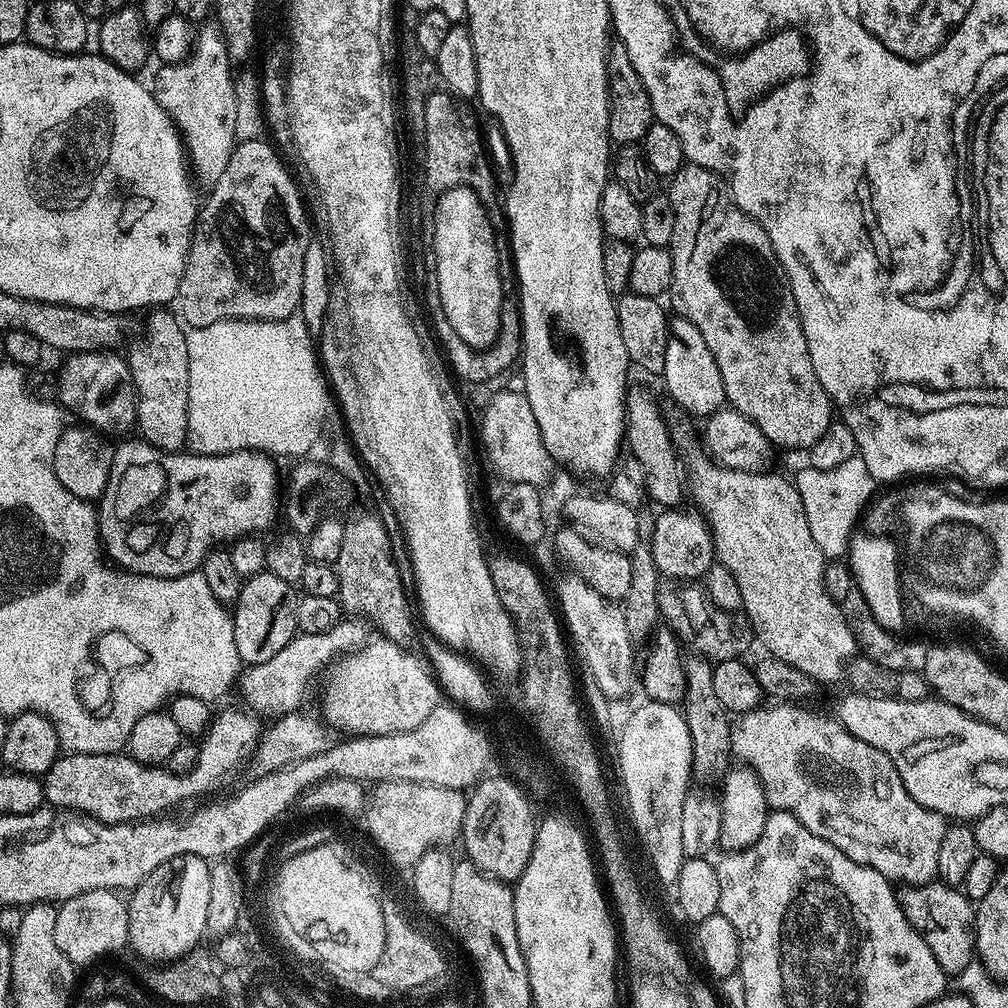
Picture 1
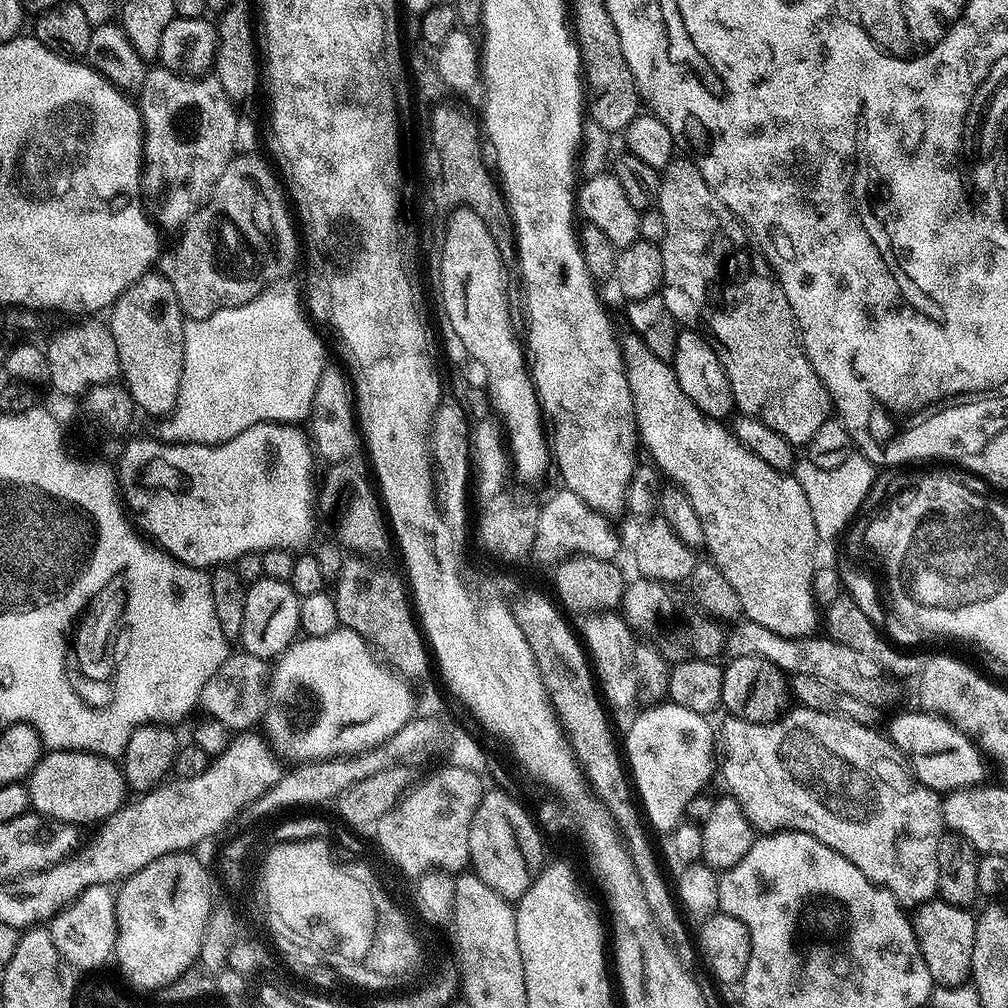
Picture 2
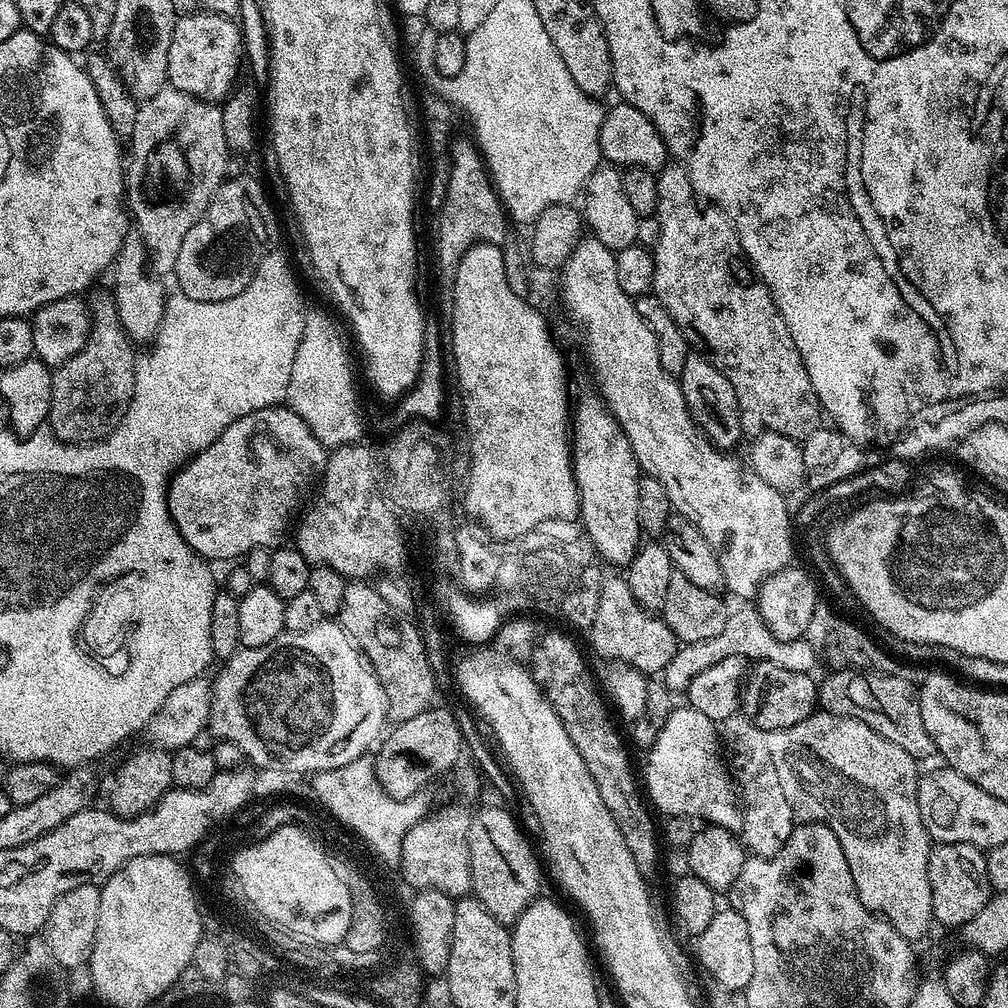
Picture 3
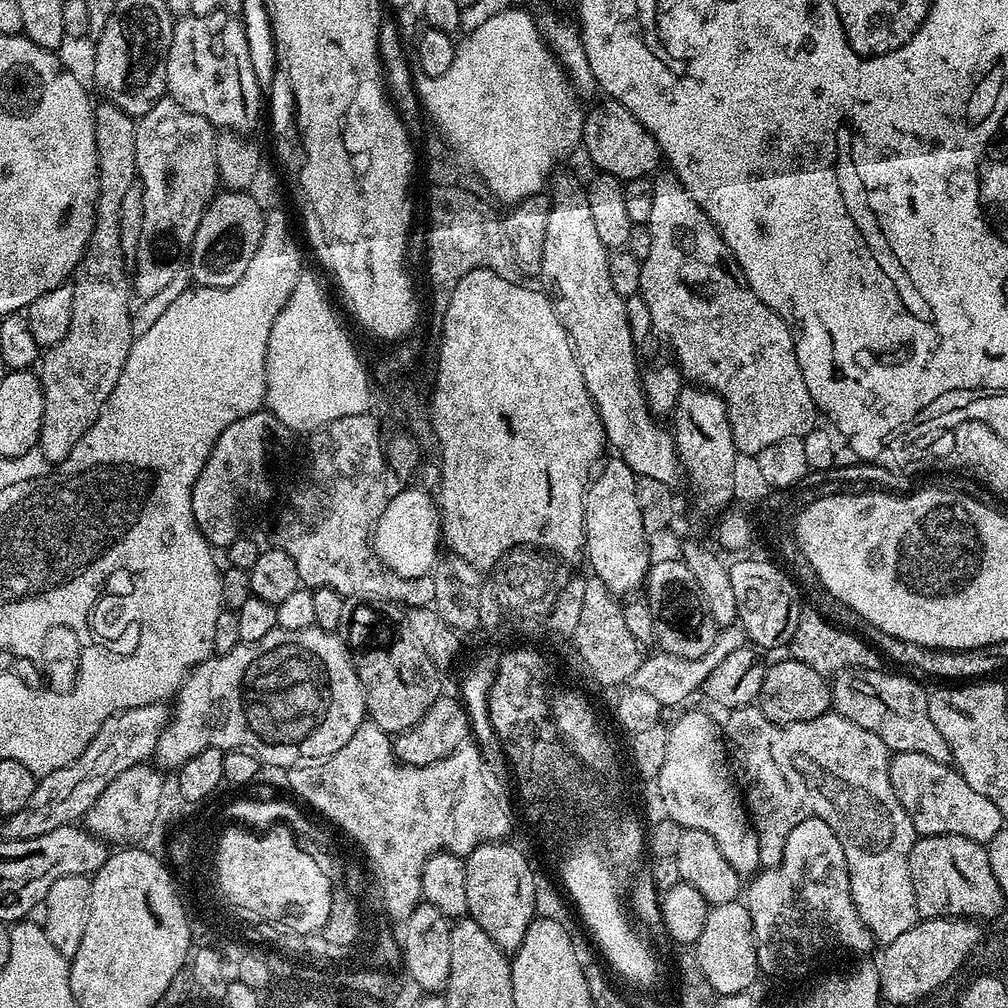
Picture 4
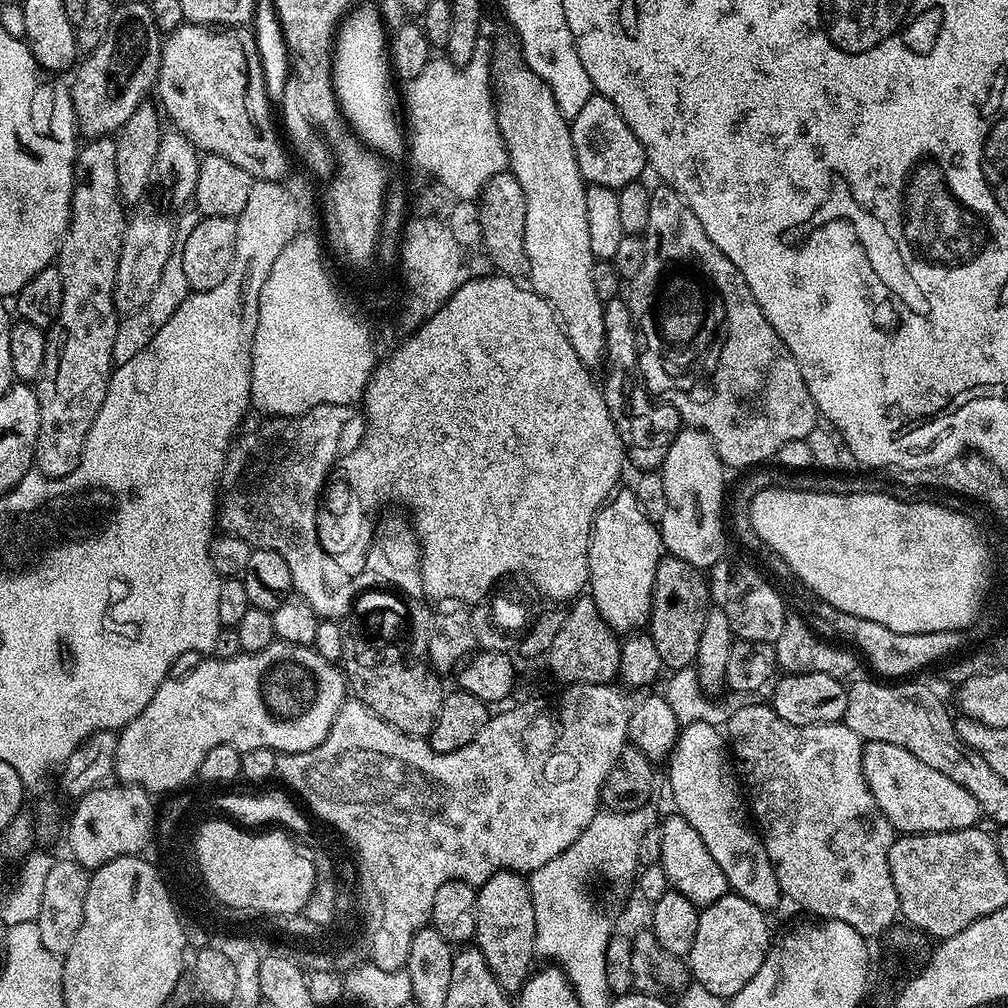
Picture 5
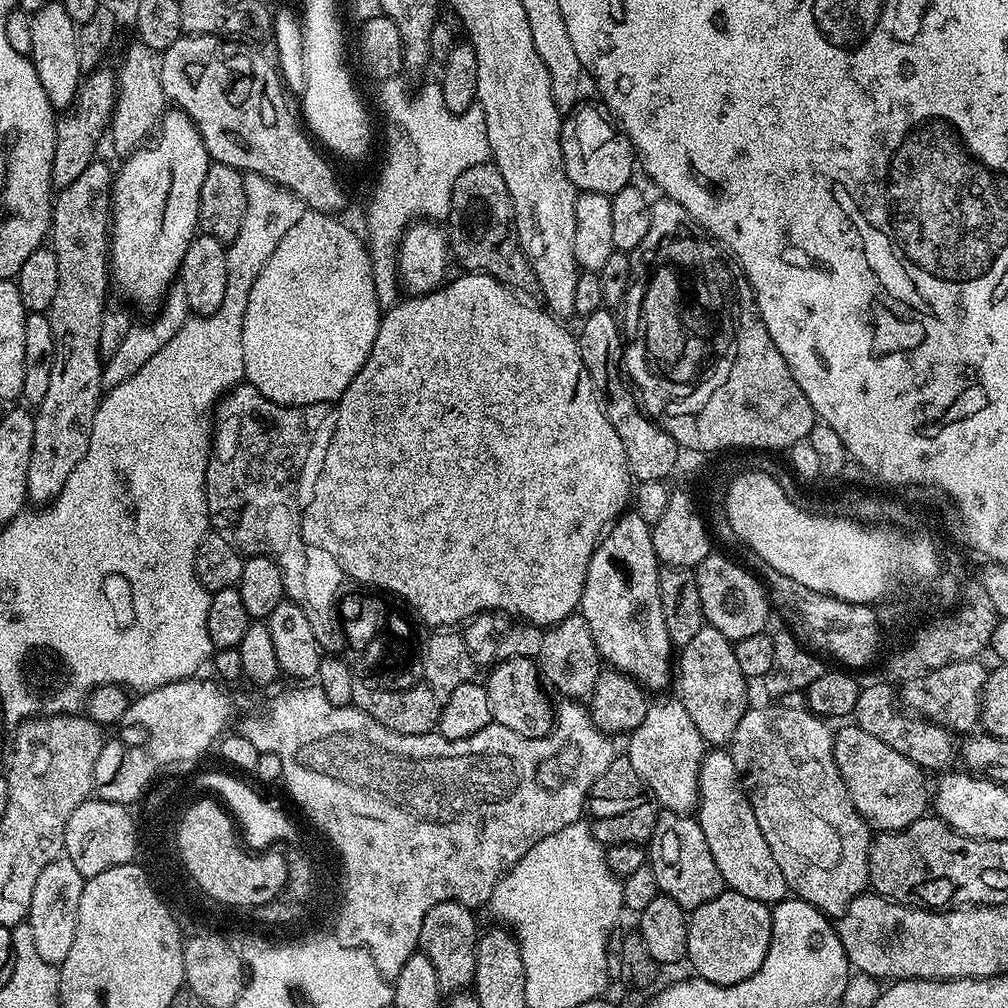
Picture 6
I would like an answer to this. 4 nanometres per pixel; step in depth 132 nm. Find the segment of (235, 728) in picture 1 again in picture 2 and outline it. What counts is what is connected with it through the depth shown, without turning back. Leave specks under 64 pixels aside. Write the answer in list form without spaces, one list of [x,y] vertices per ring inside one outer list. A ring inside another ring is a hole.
[[[45,751],[34,770],[28,773],[26,787],[32,803],[31,811],[50,820],[77,826],[99,825],[107,816],[113,816],[126,800],[121,765],[115,759],[89,752]]]

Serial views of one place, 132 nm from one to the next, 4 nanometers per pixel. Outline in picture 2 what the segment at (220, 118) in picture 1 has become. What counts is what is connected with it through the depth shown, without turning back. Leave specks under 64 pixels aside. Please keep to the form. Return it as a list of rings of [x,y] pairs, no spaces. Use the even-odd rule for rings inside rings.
[[[163,66],[149,67],[138,96],[142,125],[140,195],[144,211],[161,229],[180,230],[212,195],[222,170],[232,161],[237,105],[222,90],[222,82],[189,78]]]

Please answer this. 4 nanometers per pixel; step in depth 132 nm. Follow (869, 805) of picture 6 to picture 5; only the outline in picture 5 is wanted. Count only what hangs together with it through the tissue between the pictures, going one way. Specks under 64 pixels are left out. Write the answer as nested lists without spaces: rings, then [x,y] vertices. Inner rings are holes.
[[[867,741],[862,770],[874,802],[897,833],[949,832],[975,828],[981,823],[982,813],[970,790],[962,790],[958,782],[946,778],[946,774],[938,774],[938,770],[926,766],[926,762],[918,762],[918,758],[914,758],[910,750],[902,750],[902,746]]]

